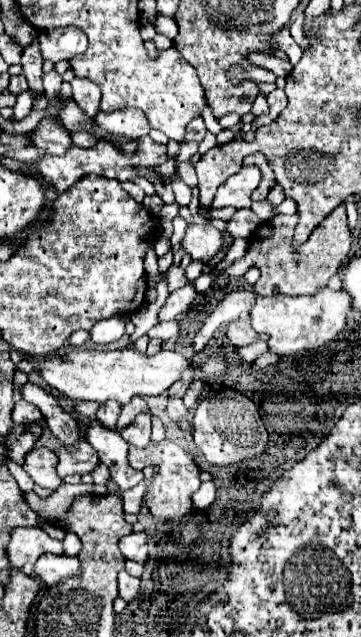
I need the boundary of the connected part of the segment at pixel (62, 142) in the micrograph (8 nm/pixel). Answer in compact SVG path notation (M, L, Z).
M43 118L29 134L31 134L31 146L43 150L45 154L65 154L73 144L69 132L65 132L59 124L55 124L49 118Z

